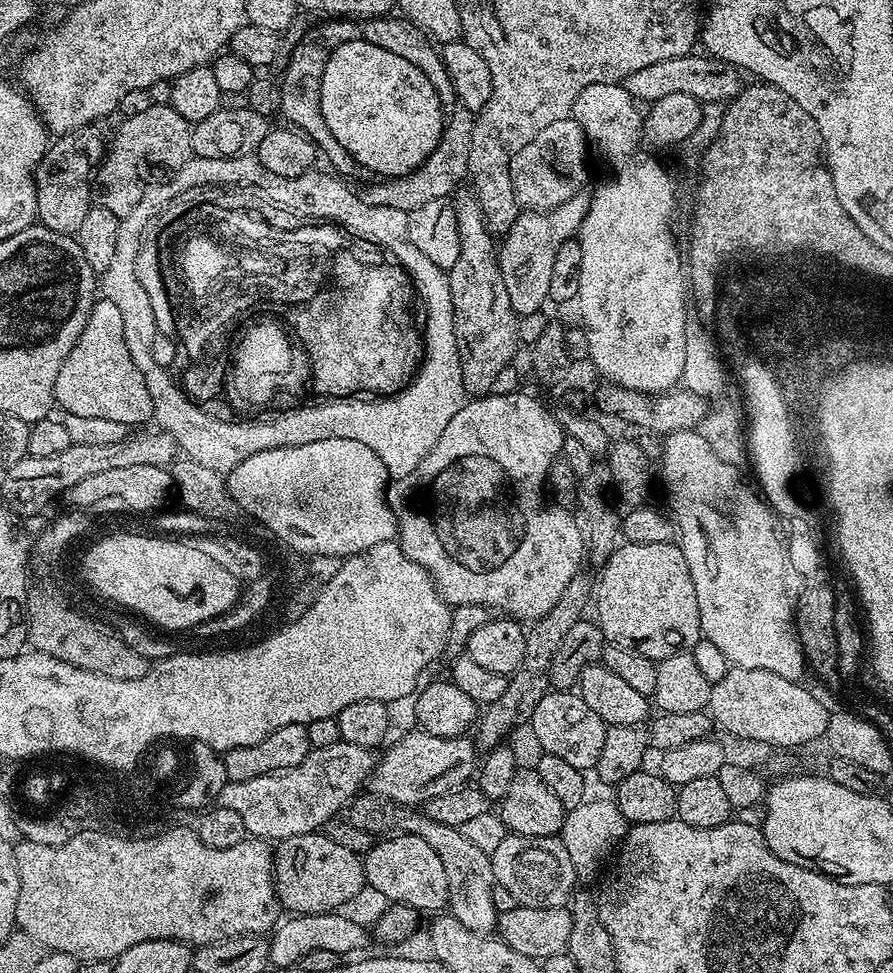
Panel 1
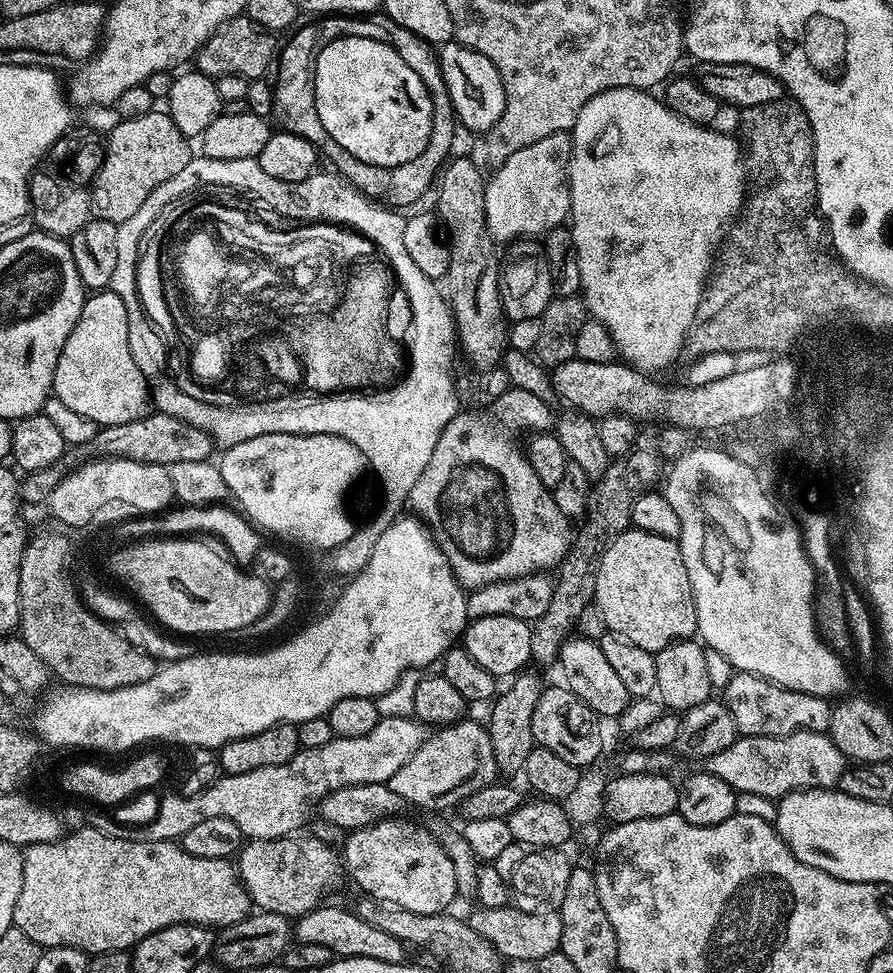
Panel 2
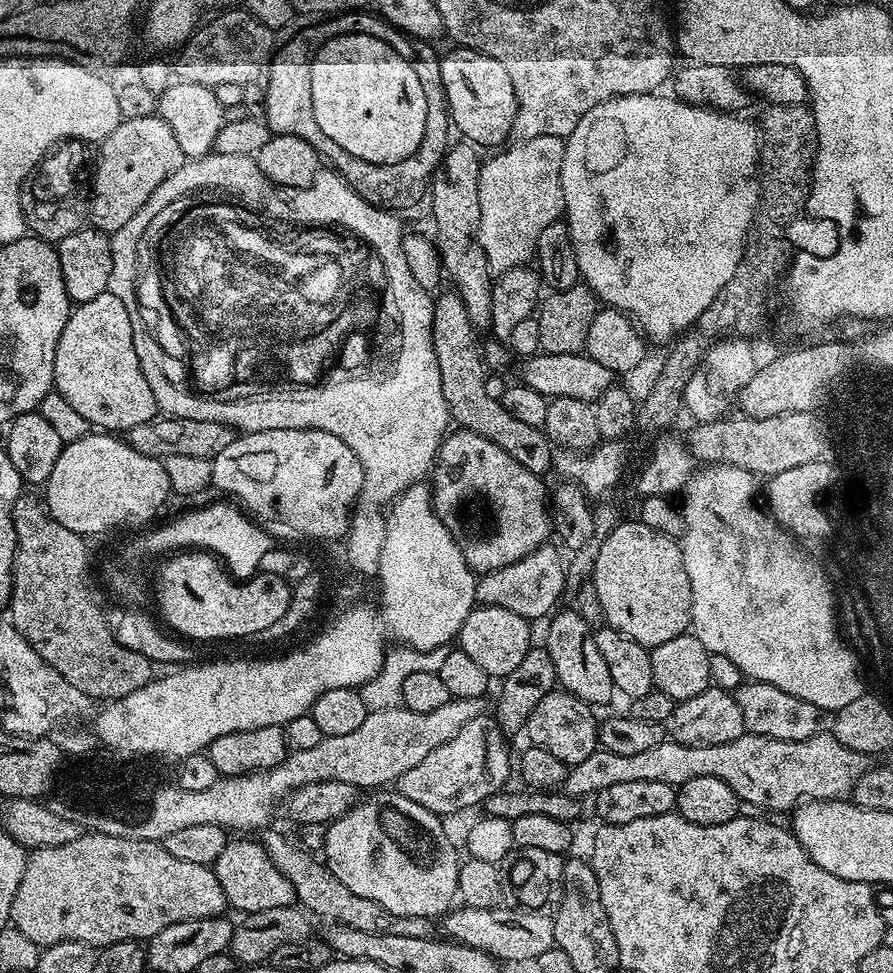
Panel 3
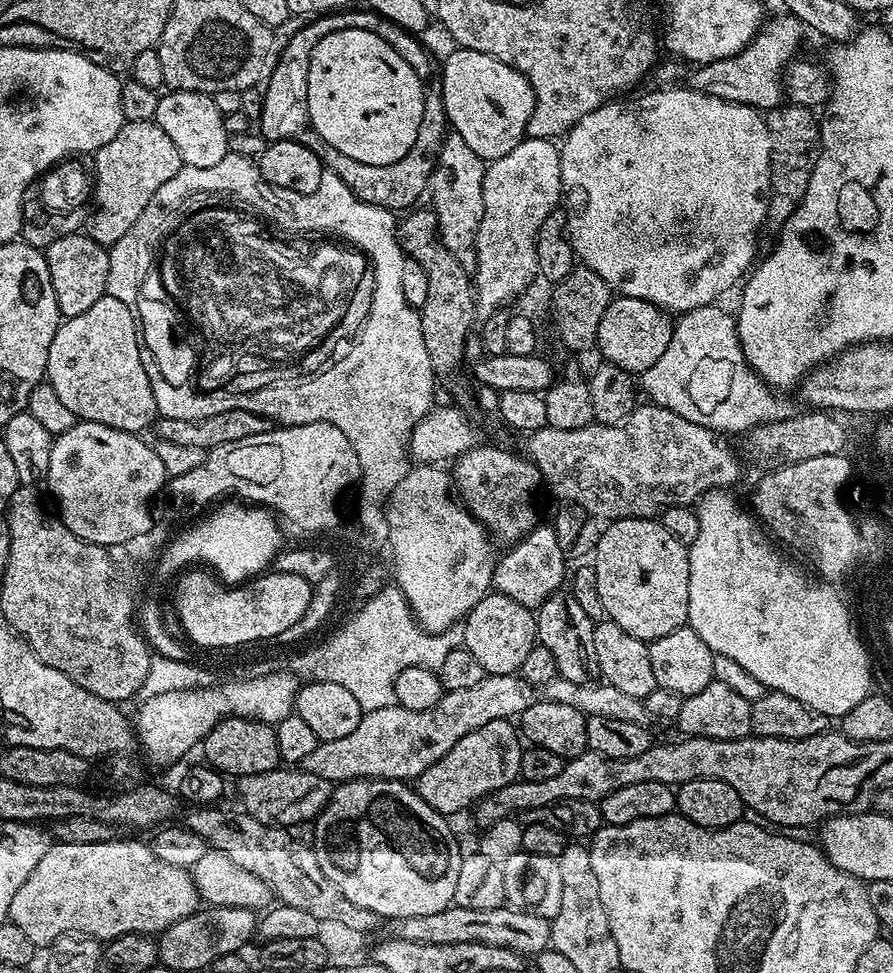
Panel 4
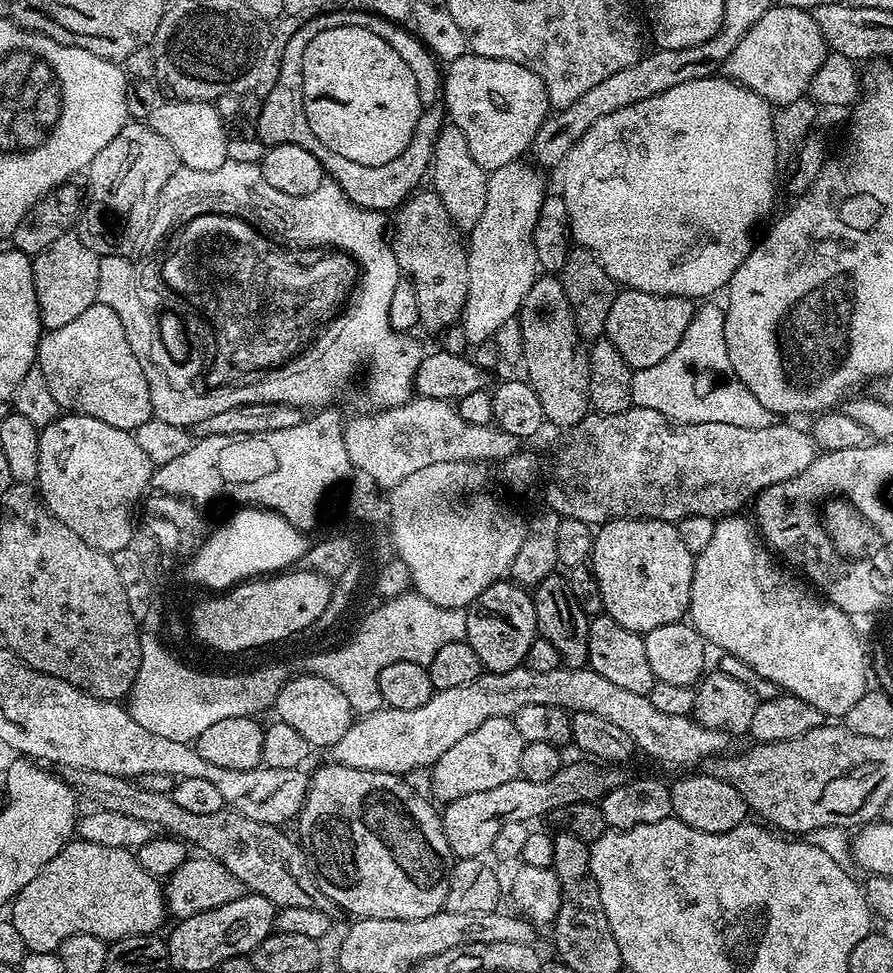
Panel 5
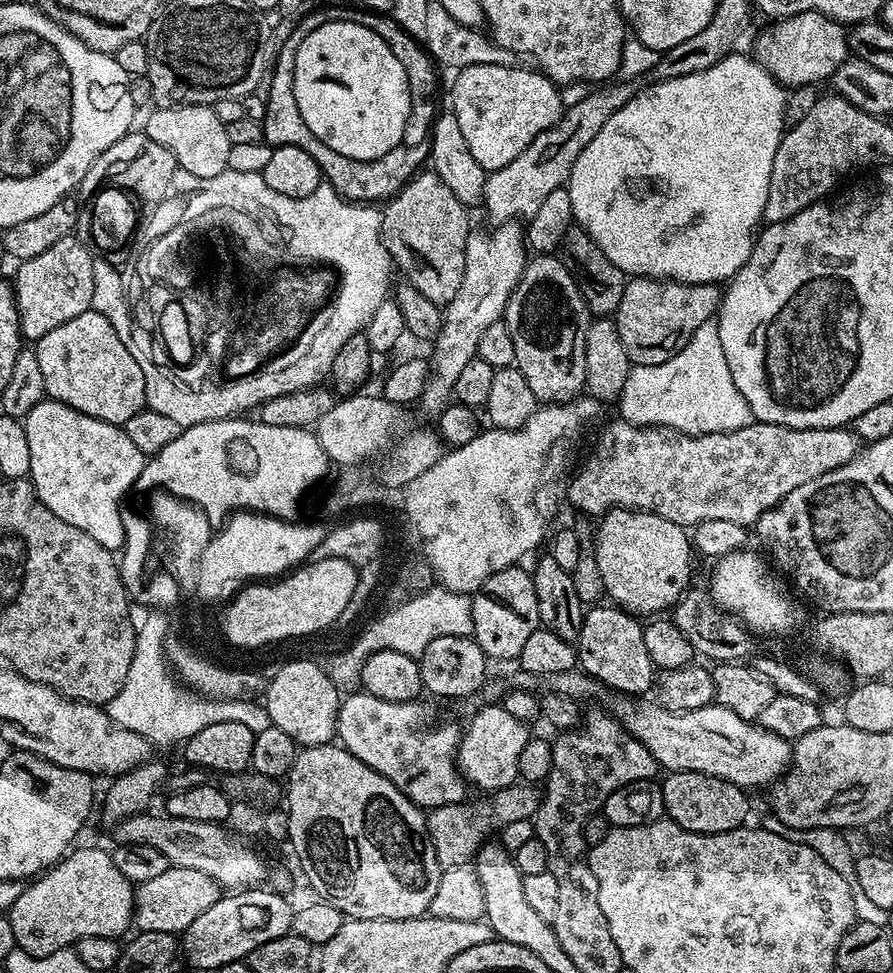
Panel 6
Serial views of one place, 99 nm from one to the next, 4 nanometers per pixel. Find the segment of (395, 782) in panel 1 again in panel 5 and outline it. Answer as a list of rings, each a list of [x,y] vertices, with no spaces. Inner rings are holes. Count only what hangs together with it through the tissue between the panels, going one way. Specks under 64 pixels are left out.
[[[486,718],[478,730],[454,742],[454,746],[450,746],[442,758],[431,764],[433,794],[440,799],[441,805],[445,805],[452,800],[466,798],[466,794],[478,794],[478,790],[494,790],[494,786],[502,786],[502,782],[517,779],[520,774],[518,761],[522,759],[524,745],[522,734],[518,734],[518,726],[514,726],[511,718]]]

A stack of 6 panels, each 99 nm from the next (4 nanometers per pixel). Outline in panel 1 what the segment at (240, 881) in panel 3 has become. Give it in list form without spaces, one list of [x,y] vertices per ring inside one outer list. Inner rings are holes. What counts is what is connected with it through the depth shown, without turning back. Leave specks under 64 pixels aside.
[[[319,831],[298,834],[294,838],[286,838],[275,845],[272,857],[272,880],[276,884],[276,896],[280,900],[281,909],[292,914],[309,916],[343,909],[360,891],[365,891],[364,862],[357,853],[346,850],[331,835],[320,836]]]

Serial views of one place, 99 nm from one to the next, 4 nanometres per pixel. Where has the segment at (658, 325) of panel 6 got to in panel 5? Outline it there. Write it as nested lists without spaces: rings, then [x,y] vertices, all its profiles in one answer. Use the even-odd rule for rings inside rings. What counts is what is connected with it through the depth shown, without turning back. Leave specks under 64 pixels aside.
[[[624,288],[617,291],[614,306],[610,306],[604,336],[633,370],[655,366],[666,358],[666,354],[674,351],[678,342],[682,342],[682,334],[686,334],[686,326],[690,326],[693,311],[693,301],[685,296],[655,296],[642,290]]]

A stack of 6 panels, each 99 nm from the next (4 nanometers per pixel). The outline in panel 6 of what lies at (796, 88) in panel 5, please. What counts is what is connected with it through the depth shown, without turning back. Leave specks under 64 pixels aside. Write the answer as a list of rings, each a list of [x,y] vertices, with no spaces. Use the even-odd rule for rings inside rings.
[[[803,12],[777,19],[773,24],[776,25],[769,32],[764,32],[757,38],[754,58],[785,89],[801,88],[803,84],[816,86],[819,85],[819,80],[831,81],[835,71],[849,60],[850,36],[839,20],[832,20],[817,12]]]

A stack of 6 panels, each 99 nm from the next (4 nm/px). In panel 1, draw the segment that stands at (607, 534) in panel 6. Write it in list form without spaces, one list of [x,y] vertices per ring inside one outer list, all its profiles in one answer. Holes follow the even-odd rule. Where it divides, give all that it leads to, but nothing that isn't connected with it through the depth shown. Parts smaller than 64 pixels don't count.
[[[621,543],[599,572],[600,585],[597,583],[594,588],[594,620],[600,625],[600,632],[609,645],[631,648],[633,652],[659,662],[668,656],[691,650],[702,639],[698,594],[694,594],[694,578],[690,578],[690,566],[686,566],[679,543]]]

